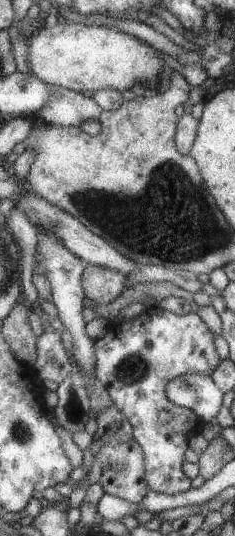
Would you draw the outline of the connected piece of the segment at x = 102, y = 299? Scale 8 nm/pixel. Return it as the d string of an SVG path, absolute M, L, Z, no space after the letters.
M87 264L81 274L84 297L97 305L113 301L124 289L125 278L122 273L106 267Z

